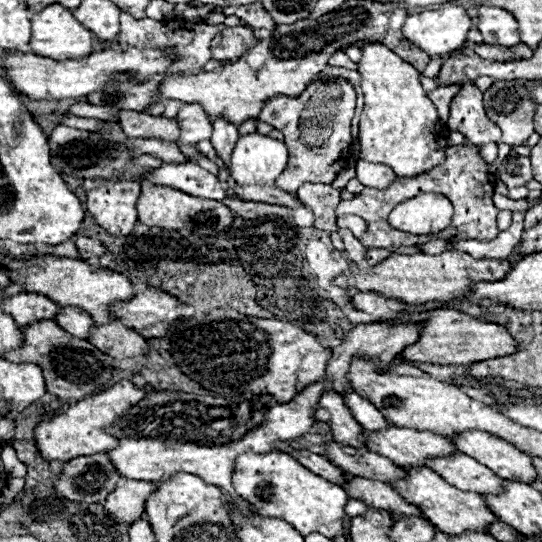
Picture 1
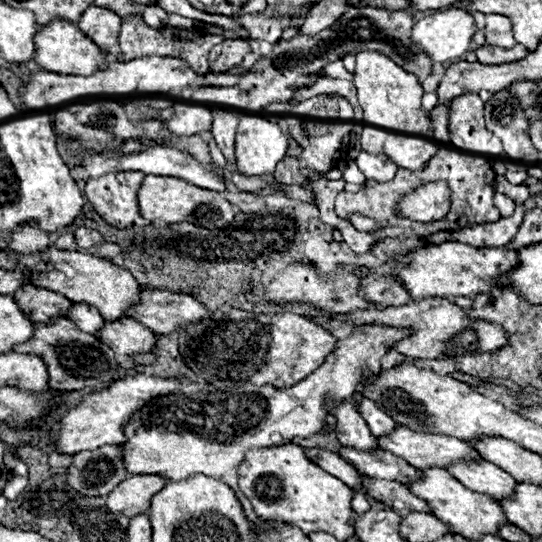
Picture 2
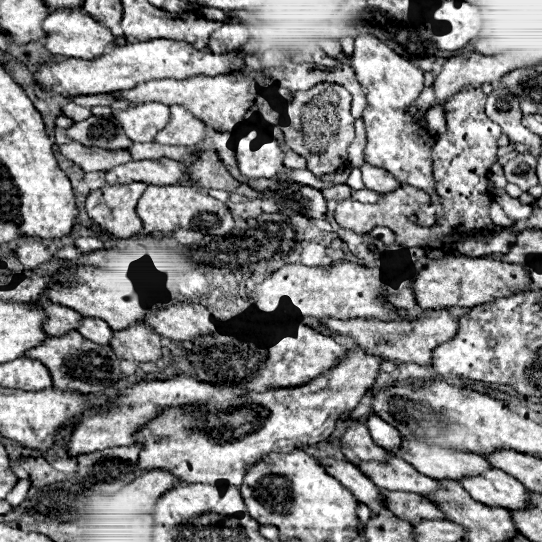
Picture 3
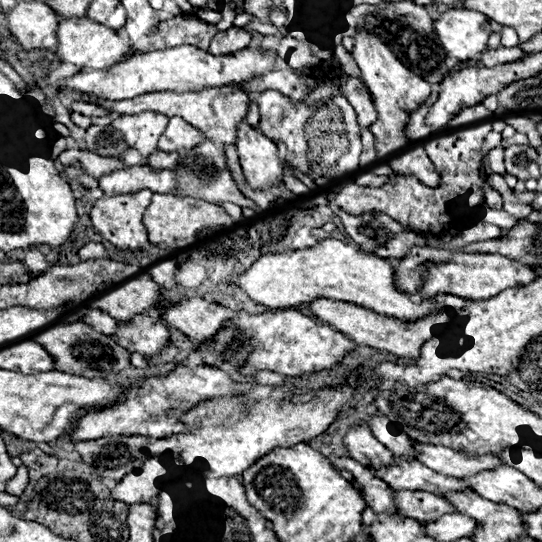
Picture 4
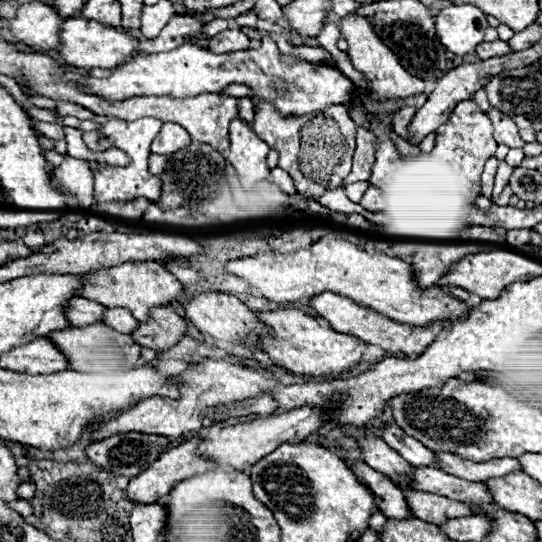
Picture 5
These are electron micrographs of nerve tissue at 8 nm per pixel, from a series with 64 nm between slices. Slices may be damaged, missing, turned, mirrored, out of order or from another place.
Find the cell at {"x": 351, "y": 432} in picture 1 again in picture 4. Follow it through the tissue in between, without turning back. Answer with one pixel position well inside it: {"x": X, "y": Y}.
{"x": 360, "y": 440}

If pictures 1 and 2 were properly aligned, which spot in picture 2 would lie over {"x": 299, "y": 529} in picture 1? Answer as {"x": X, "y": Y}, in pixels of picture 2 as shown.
{"x": 299, "y": 525}

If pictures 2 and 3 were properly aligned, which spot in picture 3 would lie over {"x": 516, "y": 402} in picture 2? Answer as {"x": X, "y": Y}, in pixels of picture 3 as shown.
{"x": 516, "y": 406}

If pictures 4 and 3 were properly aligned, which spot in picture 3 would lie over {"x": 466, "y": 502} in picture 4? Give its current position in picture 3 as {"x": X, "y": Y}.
{"x": 468, "y": 508}

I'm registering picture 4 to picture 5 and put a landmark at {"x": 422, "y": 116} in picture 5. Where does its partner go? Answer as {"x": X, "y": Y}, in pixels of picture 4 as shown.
{"x": 429, "y": 117}

